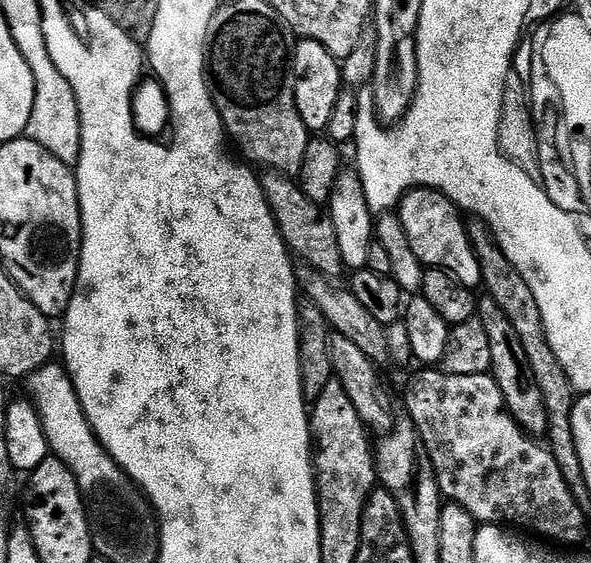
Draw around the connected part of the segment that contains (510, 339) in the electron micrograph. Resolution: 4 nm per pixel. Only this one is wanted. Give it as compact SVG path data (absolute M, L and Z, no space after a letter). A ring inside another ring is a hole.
M489 295L482 296L479 301L479 316L483 327L487 327L487 339L491 339L491 375L497 380L499 391L503 391L505 407L516 419L517 424L530 435L541 435L547 430L547 413L543 397L527 363L527 355L523 351L523 343L515 335L515 327L507 319L500 306L496 305Z

